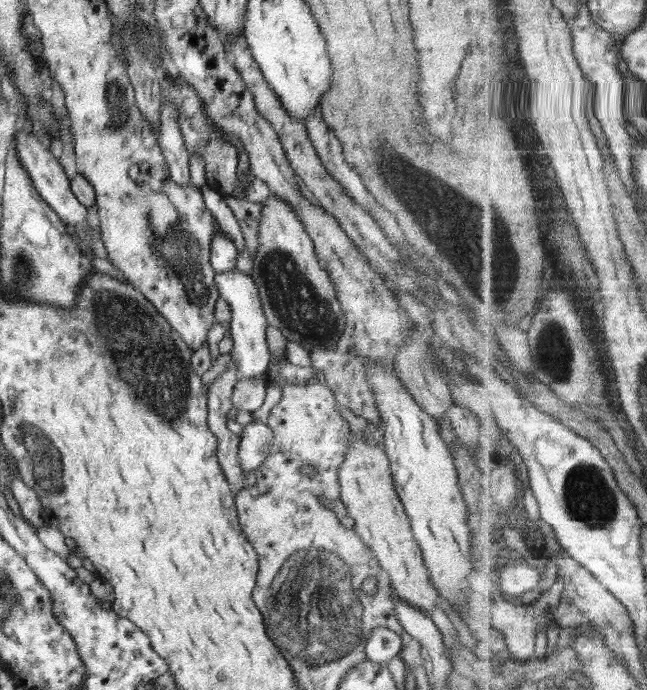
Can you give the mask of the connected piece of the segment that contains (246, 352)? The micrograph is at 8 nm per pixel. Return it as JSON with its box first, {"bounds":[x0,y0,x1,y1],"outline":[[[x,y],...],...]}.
{"bounds":[215,268,271,383],"outline":[[[236,268],[225,273],[215,273],[215,285],[219,296],[230,305],[231,321],[227,324],[227,328],[234,343],[231,356],[236,363],[239,378],[257,378],[266,383],[270,382],[268,370],[271,354],[266,342],[266,327],[268,324],[261,299],[258,297],[257,284],[252,280],[251,275],[247,275]]]}

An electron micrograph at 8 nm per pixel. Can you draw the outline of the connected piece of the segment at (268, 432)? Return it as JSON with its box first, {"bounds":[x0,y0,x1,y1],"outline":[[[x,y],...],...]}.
{"bounds":[238,419,274,479],"outline":[[[252,419],[239,434],[238,460],[243,474],[252,479],[271,453],[274,431],[266,424]]]}

